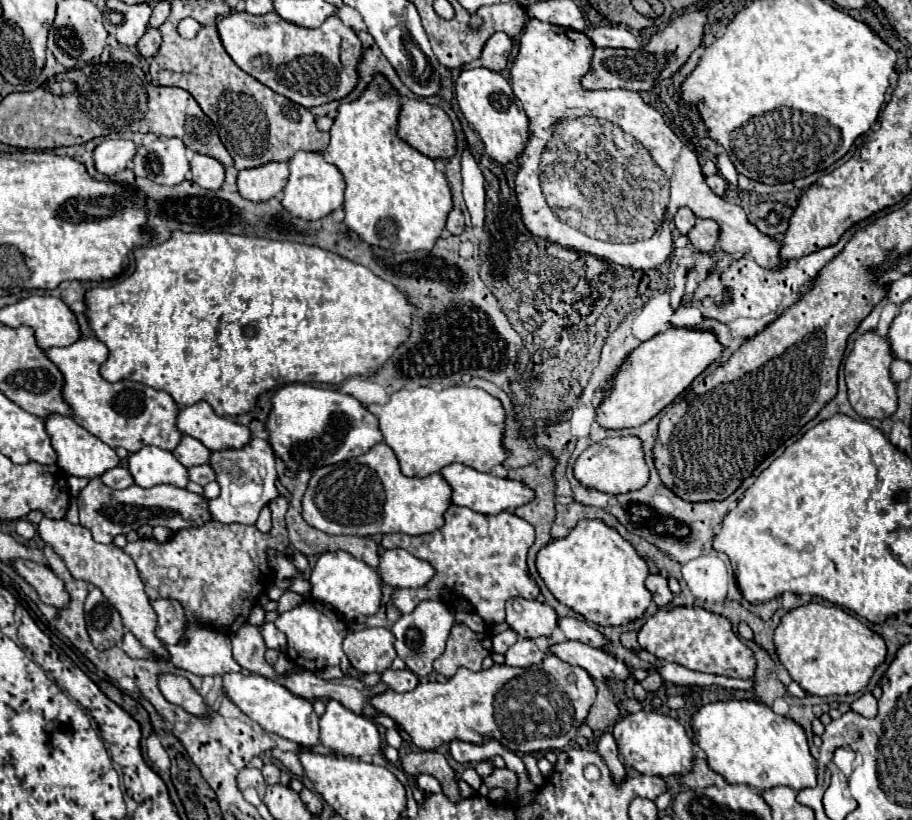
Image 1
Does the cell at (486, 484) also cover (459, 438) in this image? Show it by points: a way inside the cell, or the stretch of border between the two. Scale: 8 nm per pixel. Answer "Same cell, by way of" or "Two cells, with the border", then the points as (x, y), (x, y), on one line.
Two cells, with the border (440, 472), (444, 467), (447, 467), (452, 463), (463, 463), (464, 465), (469, 465), (470, 467), (477, 469), (478, 471), (489, 473)

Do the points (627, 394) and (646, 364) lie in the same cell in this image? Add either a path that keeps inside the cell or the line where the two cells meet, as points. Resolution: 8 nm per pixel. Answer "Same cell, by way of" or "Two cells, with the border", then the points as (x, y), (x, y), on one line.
Same cell, by way of (640, 382)

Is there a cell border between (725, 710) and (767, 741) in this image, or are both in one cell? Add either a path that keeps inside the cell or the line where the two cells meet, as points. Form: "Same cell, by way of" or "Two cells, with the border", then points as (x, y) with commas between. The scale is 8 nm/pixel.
Same cell, by way of (747, 726)

